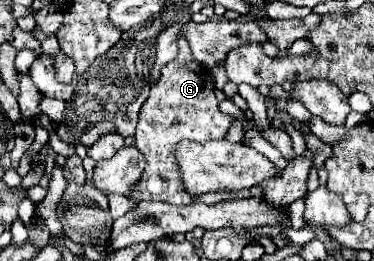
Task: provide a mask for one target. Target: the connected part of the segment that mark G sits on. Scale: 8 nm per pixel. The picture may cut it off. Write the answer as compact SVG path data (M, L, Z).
M179 40L179 52L175 60L167 62L161 70L161 78L151 86L149 98L139 110L139 122L135 130L135 146L145 156L145 172L139 180L133 200L159 200L167 204L191 204L191 194L185 192L183 180L179 180L179 168L175 166L175 146L179 140L189 138L197 142L217 140L229 130L229 116L217 106L213 94L213 78L205 66L191 58L187 40Z

